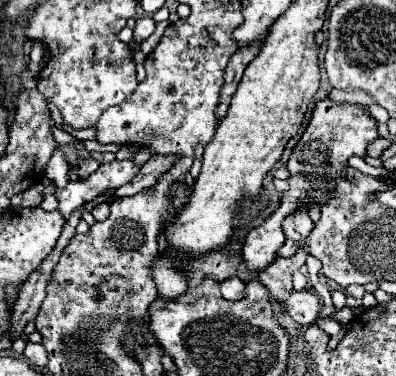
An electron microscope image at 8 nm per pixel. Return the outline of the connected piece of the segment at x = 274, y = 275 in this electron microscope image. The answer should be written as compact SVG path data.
M300 251L290 259L282 259L278 257L266 271L258 273L260 283L266 285L266 289L270 291L270 295L282 305L286 301L286 297L292 293L292 273L298 271L304 261L306 261L308 253Z

